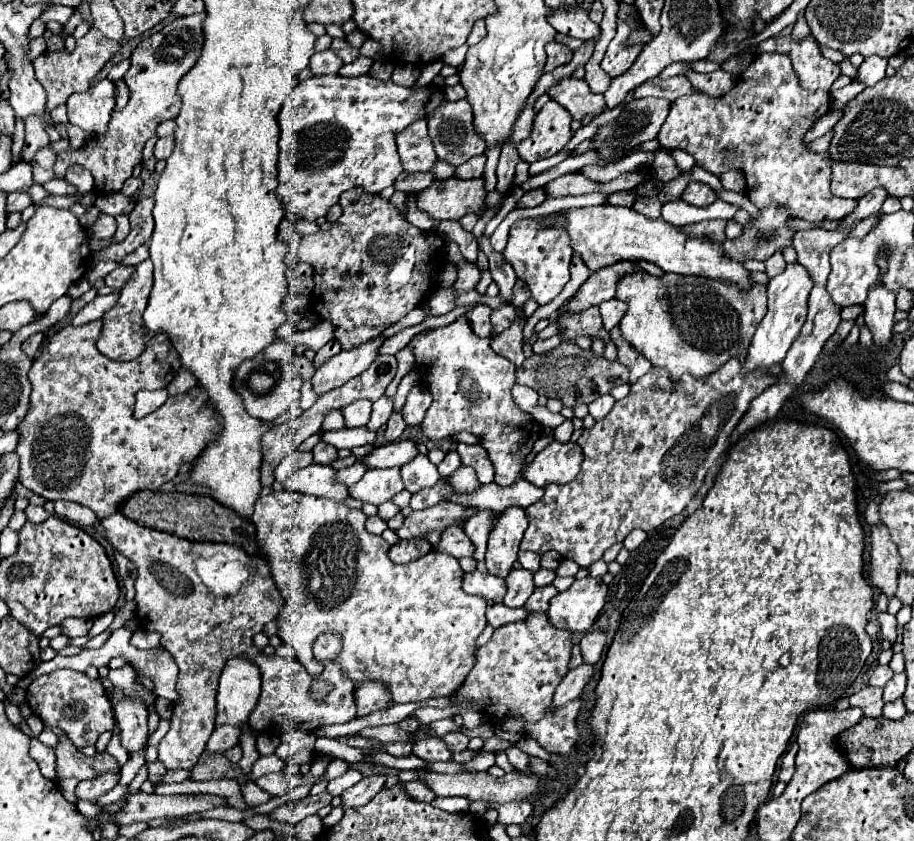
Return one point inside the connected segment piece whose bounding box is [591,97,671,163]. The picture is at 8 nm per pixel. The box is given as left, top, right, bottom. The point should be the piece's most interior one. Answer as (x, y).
(640, 121)

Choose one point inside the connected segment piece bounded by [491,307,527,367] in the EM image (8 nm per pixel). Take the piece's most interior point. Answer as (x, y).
(509, 344)

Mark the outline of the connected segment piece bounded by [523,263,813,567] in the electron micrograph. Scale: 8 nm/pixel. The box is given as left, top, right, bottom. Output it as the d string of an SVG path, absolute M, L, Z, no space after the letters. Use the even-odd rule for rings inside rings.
M799 263L787 265L781 275L769 281L767 315L751 339L745 361L729 359L705 379L683 375L679 381L671 381L669 373L657 367L651 367L647 375L639 377L631 385L625 399L615 401L613 409L603 419L595 421L593 427L583 429L581 437L577 439L577 445L583 451L583 463L577 479L573 479L573 483L553 483L545 487L541 501L525 509L529 527L523 537L523 551L535 551L541 555L547 551L557 551L561 557L575 561L579 567L589 567L593 561L599 561L611 545L621 543L631 529L653 531L667 519L679 515L699 491L709 469L717 465L721 453L731 445L733 427L737 427L741 415L745 415L749 409L751 399L761 395L765 387L777 383L777 377L771 377L769 369L785 359L793 339L797 339L801 333L807 317L807 299L811 287L813 281L807 269Z

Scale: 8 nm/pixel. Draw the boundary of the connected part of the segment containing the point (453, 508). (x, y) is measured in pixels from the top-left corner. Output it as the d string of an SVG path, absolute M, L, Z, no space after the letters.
M441 501L431 509L423 509L423 511L413 511L411 515L405 517L403 525L399 529L395 529L395 533L401 539L413 539L413 537L423 537L425 533L437 529L443 531L451 525L457 525L461 519L467 521L473 515L473 509L461 507L457 503L449 503L449 501Z

